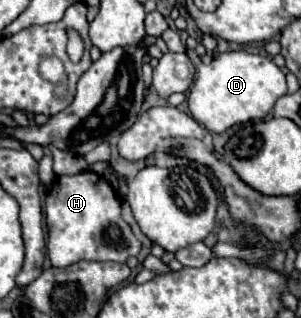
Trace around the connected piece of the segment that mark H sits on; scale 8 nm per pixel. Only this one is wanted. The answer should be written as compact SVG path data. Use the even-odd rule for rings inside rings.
M80 172L72 176L58 176L50 188L44 204L46 230L48 230L48 258L52 266L66 268L80 260L98 262L126 262L130 256L138 256L140 240L132 234L130 226L122 220L120 198L112 184L96 172ZM112 226L112 246L110 246Z

